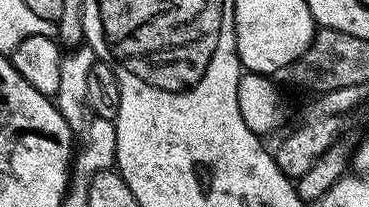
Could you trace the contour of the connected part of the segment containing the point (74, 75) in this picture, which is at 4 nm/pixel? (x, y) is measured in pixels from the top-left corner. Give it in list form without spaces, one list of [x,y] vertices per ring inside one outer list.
[[[83,43],[71,48],[60,63],[60,91],[56,104],[60,115],[74,132],[75,142],[80,146],[76,153],[76,162],[82,167],[82,181],[90,183],[90,178],[102,170],[109,170],[115,164],[116,131],[114,122],[100,119],[96,111],[88,103],[88,71],[92,71],[92,63],[96,60],[89,45]]]

